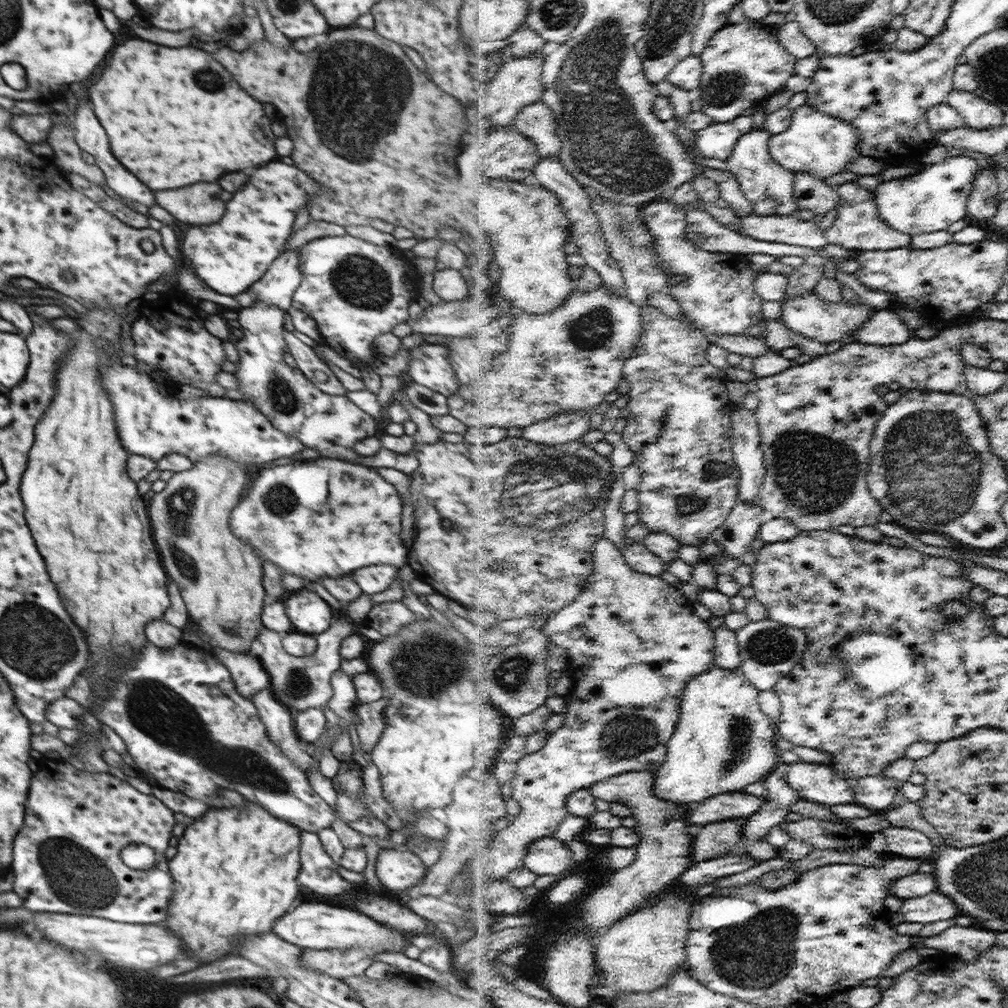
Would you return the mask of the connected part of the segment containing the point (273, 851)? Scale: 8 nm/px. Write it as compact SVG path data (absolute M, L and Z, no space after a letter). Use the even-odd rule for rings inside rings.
M252 801L246 802L242 810L228 805L209 808L187 826L179 839L178 853L165 863L175 883L168 916L162 924L184 940L186 954L216 960L226 952L236 952L236 934L271 932L273 922L292 908L294 898L300 894L296 876L300 872L301 831Z

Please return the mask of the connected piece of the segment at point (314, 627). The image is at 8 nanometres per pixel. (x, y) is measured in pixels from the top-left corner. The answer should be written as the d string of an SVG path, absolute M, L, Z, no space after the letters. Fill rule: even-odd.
M298 590L292 594L286 600L286 614L294 624L293 628L304 634L320 634L328 630L332 616L336 616L328 602L310 590Z

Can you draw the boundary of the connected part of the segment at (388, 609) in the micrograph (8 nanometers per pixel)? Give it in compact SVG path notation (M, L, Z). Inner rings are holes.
M400 601L376 603L366 614L365 623L382 637L394 635L408 623L416 621L414 613Z

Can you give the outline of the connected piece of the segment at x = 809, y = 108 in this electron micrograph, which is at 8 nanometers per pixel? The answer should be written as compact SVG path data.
M804 104L795 110L795 118L792 126L782 134L775 134L770 142L771 152L777 161L780 161L786 168L790 168L792 172L808 172L812 176L818 176L820 180L830 180L838 174L850 172L850 164L854 160L858 160L863 156L860 144L862 144L862 137L860 131L854 123L842 117L832 115L832 113L825 113L824 111L815 107L815 105Z

